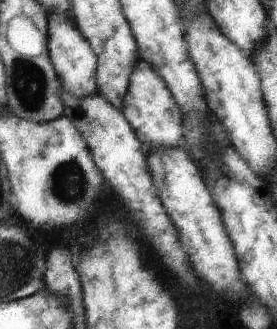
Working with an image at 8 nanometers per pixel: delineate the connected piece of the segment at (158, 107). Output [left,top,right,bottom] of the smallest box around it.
[121,56,184,149]

